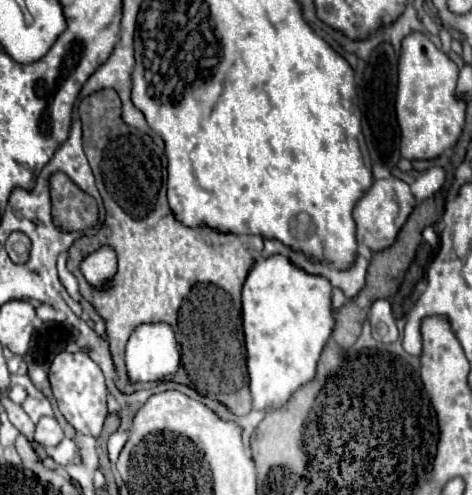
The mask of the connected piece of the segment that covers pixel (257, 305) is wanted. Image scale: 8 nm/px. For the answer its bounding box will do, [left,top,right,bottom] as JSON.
[242,254,334,410]

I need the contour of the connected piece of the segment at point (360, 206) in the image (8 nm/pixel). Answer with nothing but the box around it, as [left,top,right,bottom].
[352,176,416,252]

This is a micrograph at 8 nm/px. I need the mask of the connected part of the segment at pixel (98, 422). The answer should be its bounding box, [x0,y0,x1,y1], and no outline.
[48,352,108,438]

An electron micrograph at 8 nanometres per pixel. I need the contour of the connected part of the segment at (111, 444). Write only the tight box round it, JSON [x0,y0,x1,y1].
[108,430,128,464]

